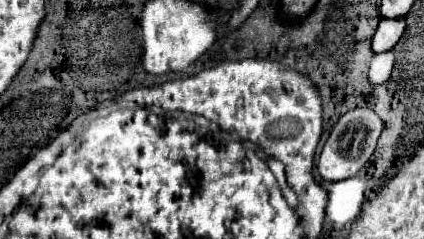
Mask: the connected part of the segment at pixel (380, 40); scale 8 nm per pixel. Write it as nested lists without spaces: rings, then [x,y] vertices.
[[[382,17],[380,25],[376,29],[376,35],[372,39],[372,51],[382,53],[382,51],[392,49],[400,41],[400,37],[404,35],[404,29],[406,29],[404,17],[396,17],[396,19]]]

